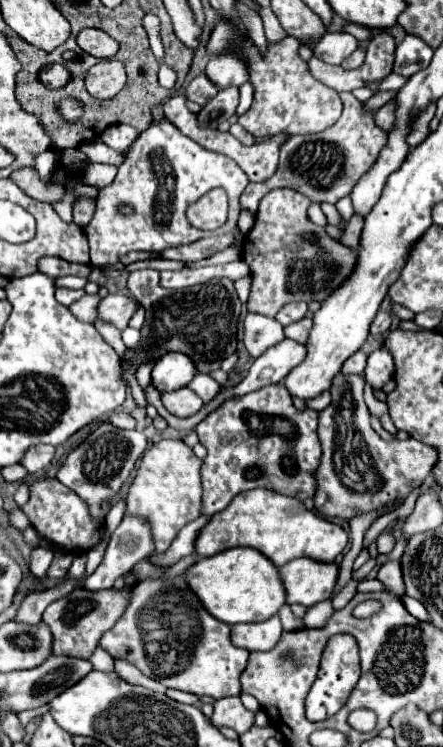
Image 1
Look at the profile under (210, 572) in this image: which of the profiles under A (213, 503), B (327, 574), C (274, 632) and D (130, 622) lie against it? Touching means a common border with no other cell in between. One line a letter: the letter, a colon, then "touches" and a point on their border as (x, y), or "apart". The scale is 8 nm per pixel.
A: apart
B: touches (283, 585)
C: touches (255, 621)
D: touches (203, 604)

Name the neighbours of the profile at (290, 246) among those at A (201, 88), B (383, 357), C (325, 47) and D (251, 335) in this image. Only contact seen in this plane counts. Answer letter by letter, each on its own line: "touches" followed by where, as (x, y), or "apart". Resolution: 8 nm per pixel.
A: apart
B: apart
C: apart
D: touches (262, 314)

